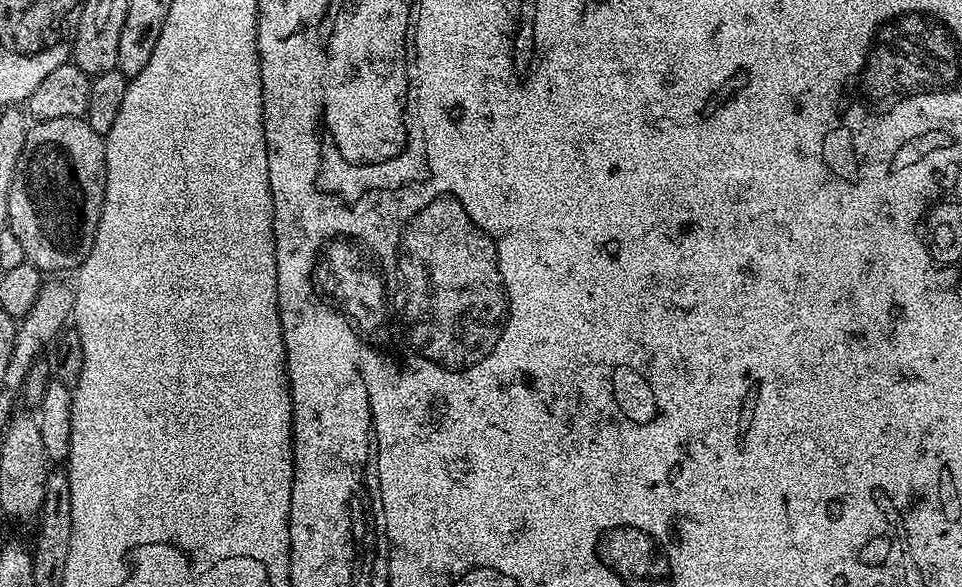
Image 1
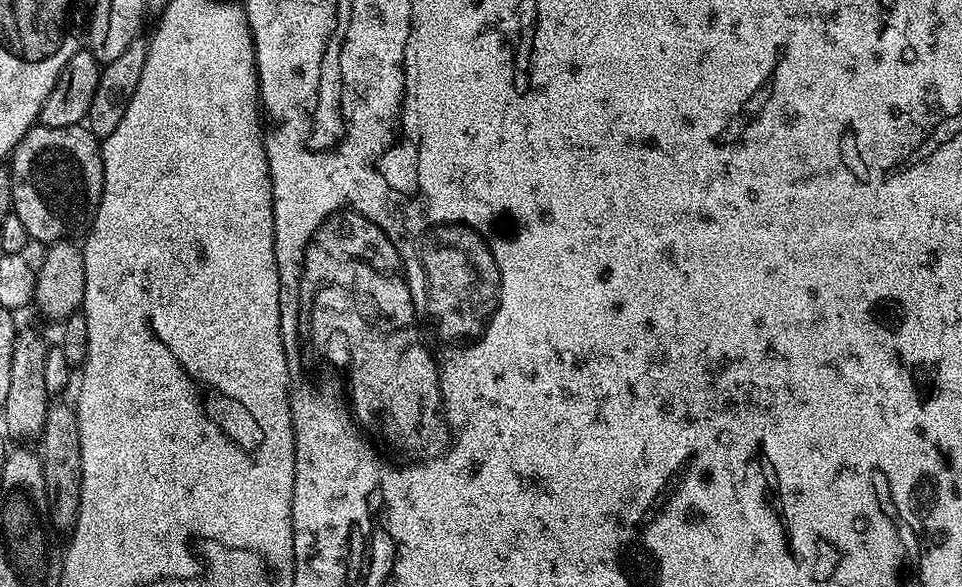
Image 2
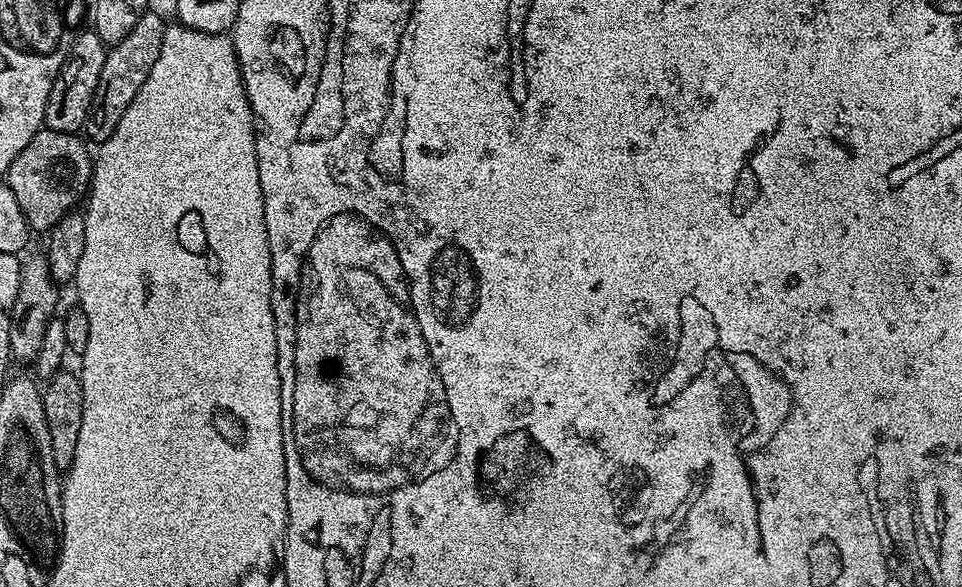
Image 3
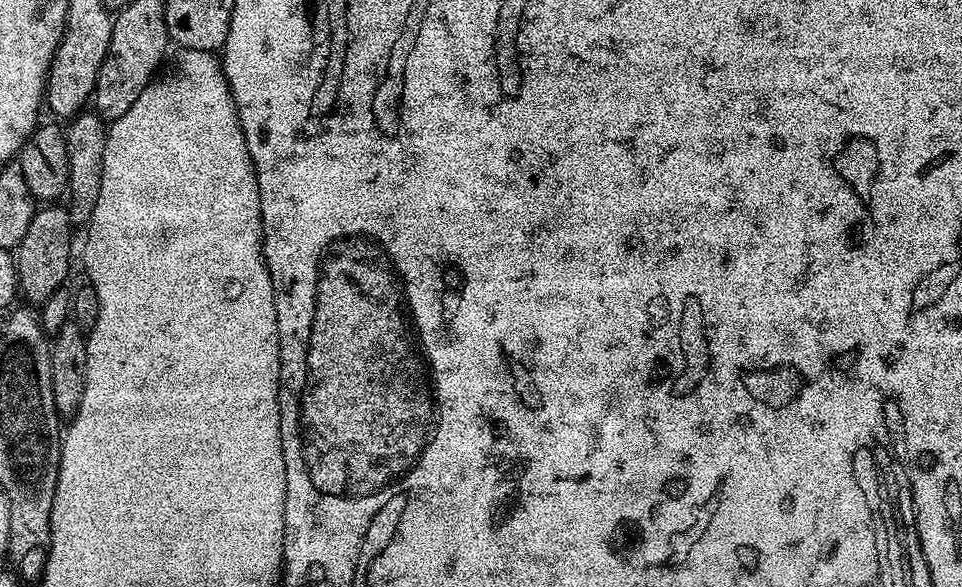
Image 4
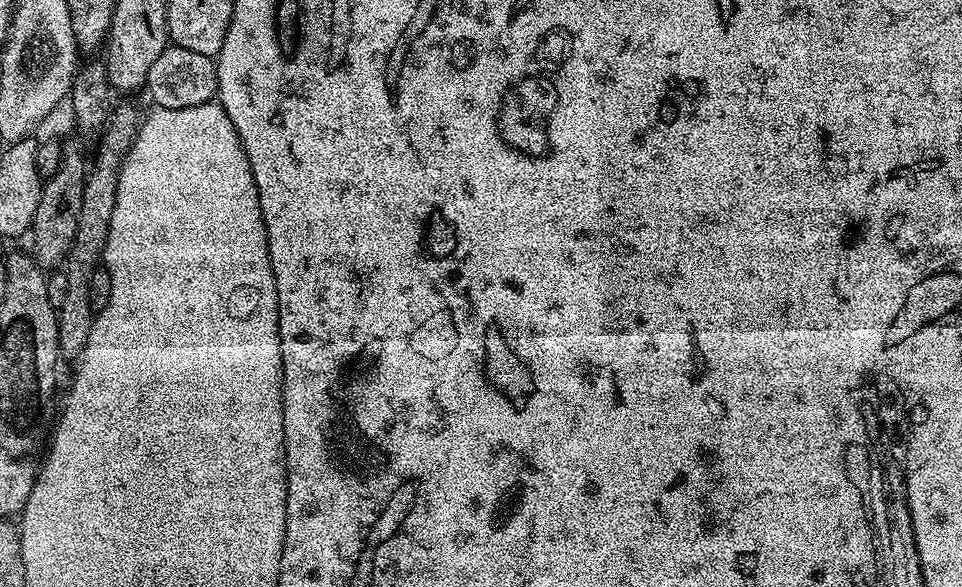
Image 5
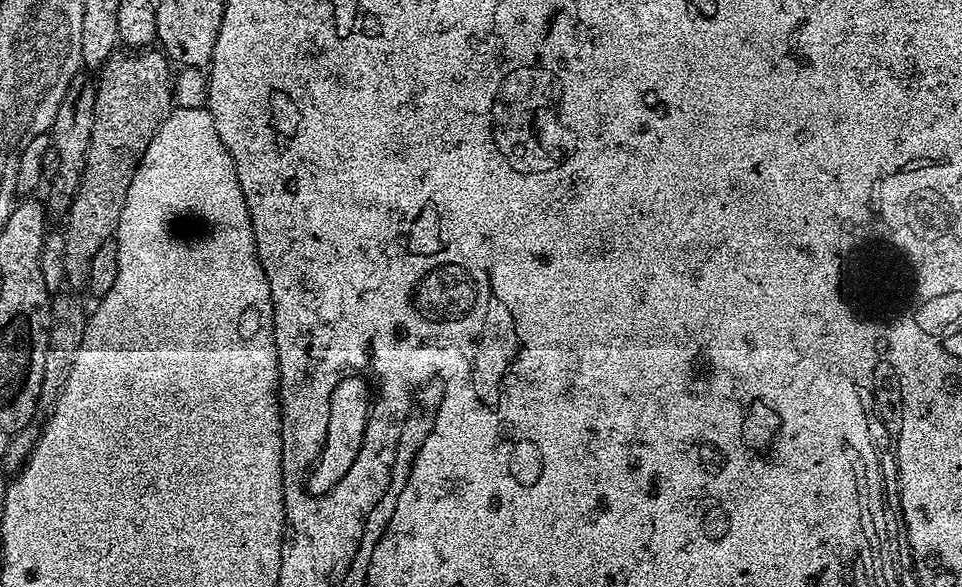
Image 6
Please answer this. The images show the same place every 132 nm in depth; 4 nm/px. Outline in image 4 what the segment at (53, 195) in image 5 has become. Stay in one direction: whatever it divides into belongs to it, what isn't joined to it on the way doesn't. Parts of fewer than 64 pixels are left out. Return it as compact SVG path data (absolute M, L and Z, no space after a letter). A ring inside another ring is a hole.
M52 202L32 215L26 238L14 250L16 269L20 275L20 292L29 305L42 306L54 290L65 287L68 267L72 264L72 231L74 225L68 217L67 207Z

